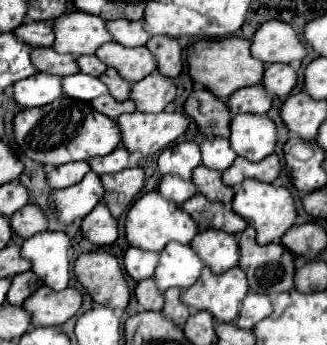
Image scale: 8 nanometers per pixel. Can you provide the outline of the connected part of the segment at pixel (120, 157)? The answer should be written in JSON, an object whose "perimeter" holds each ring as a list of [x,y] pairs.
{"perimeter":[[[120,146],[120,148],[116,148],[116,150],[114,150],[112,154],[108,154],[108,156],[88,160],[88,164],[90,164],[92,170],[98,172],[98,174],[114,174],[114,172],[120,172],[120,170],[128,168],[128,158],[130,158],[130,152]]]}

